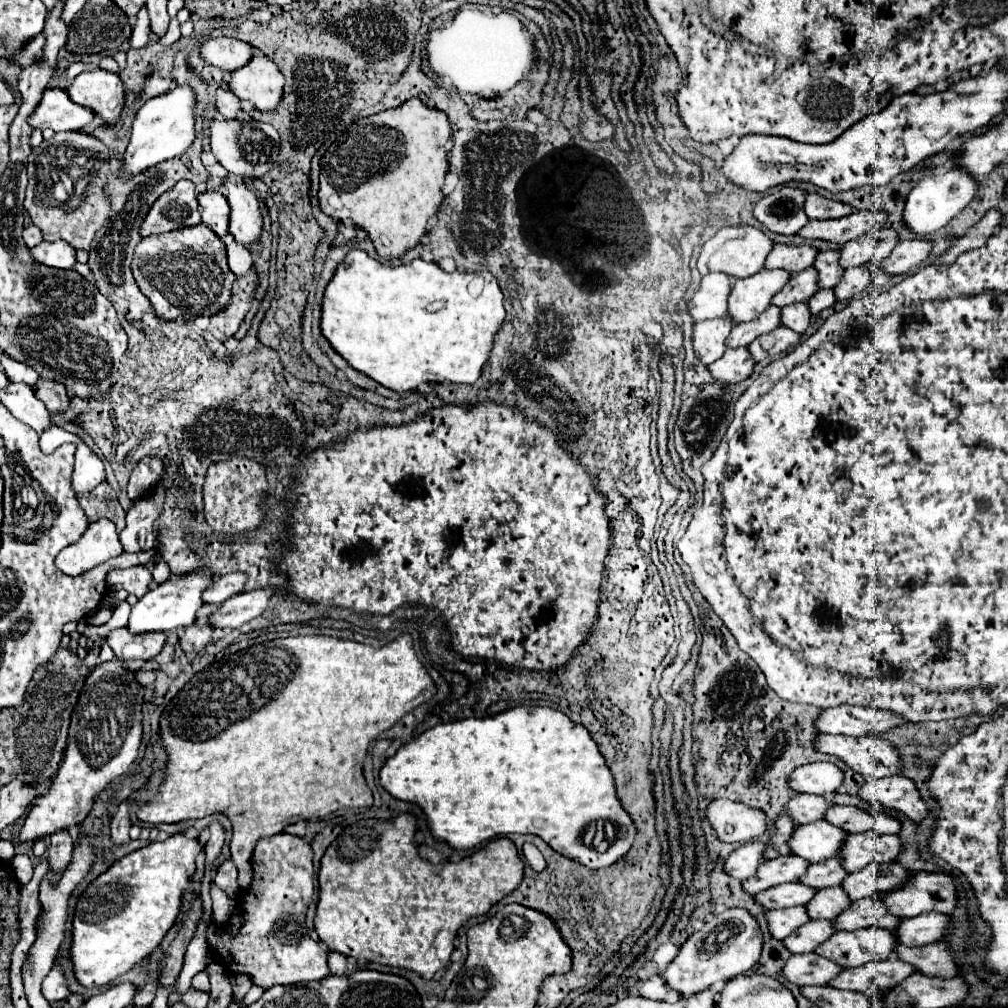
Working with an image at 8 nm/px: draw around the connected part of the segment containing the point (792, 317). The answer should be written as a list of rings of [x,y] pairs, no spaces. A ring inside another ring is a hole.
[[[807,301],[785,305],[781,309],[781,321],[785,327],[791,327],[797,333],[805,333],[805,329],[809,327],[809,321],[811,321],[811,311],[809,311]]]

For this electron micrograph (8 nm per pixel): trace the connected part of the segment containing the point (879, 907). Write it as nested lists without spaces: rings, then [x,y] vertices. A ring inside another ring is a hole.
[[[875,897],[853,901],[853,905],[845,913],[841,913],[841,917],[837,917],[837,929],[841,931],[855,931],[871,925],[877,925],[883,929],[897,929],[899,923],[901,923],[901,917],[893,915],[887,909],[887,905]]]

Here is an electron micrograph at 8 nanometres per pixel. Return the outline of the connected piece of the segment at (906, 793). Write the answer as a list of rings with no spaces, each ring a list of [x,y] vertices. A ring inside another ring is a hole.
[[[891,775],[883,779],[871,777],[861,787],[859,797],[875,805],[877,811],[883,811],[883,807],[887,807],[891,811],[905,813],[913,821],[923,821],[931,813],[931,807],[919,795],[915,781],[903,775]]]

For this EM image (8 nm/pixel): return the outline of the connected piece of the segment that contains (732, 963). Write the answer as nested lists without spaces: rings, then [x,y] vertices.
[[[743,907],[725,909],[723,913],[709,919],[699,931],[695,931],[687,943],[683,943],[681,953],[665,971],[661,971],[661,975],[681,995],[693,995],[711,987],[715,981],[733,979],[749,971],[759,961],[761,949],[763,935],[759,931],[757,919]]]

